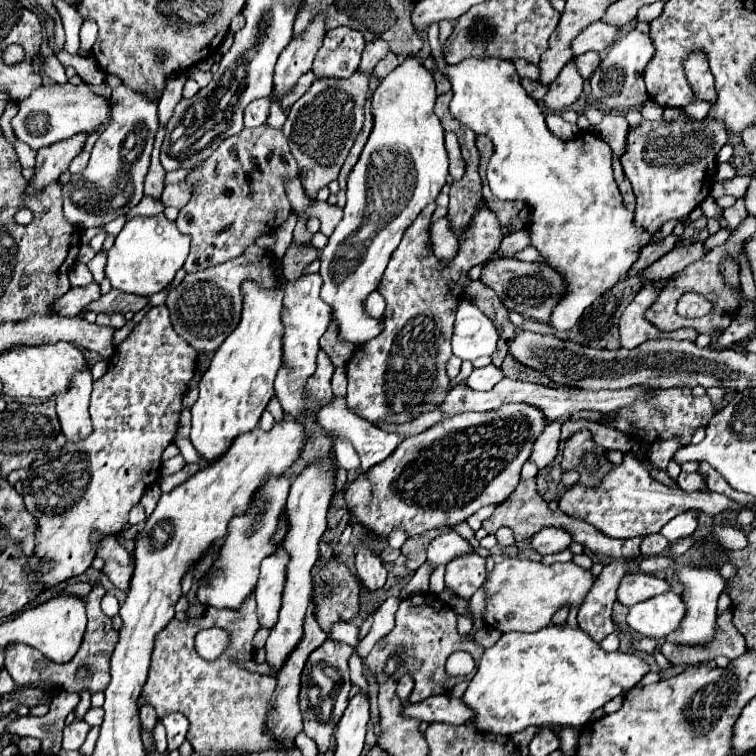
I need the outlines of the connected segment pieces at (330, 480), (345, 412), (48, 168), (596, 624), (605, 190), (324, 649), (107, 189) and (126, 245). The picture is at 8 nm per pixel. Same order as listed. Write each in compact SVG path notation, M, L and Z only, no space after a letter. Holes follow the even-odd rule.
M318 459L316 465L308 467L300 477L292 481L290 487L290 497L286 505L286 537L282 539L280 547L288 553L290 563L286 565L286 581L284 581L284 591L282 591L282 609L280 609L280 619L272 627L268 639L266 639L266 663L268 667L278 673L288 655L294 651L294 647L300 643L304 635L304 617L306 609L310 603L312 595L312 577L310 571L318 559L318 541L322 533L326 531L326 513L332 497L332 487L334 487L334 467L332 461L322 461Z
M336 397L336 401L332 401L328 407L320 407L320 409L314 411L314 413L316 413L318 423L322 423L322 427L326 427L328 431L332 431L332 437L334 437L334 439L342 437L342 439L348 439L348 441L354 445L356 453L358 453L360 459L362 459L362 471L370 471L374 465L382 463L382 461L384 461L386 457L390 457L390 455L394 453L394 449L404 441L404 435L400 435L400 433L386 433L386 431L374 427L372 423L362 421L358 415L354 415L354 413L346 407L346 401L344 401L342 397Z
M78 133L62 143L54 143L50 147L42 147L36 153L36 175L30 181L30 187L26 189L26 195L38 195L42 187L50 185L52 181L58 181L60 173L68 169L70 161L82 151L86 143L86 133Z
M614 559L610 565L606 565L578 609L578 625L598 643L614 631L614 623L610 617L612 605L616 601L618 583L622 575L628 573L628 569L630 561L624 559Z
M438 23L430 24L427 31L436 65L442 73L450 77L452 83L454 97L450 101L450 113L462 125L466 125L474 133L490 137L490 141L494 143L494 153L488 163L488 183L492 193L498 199L526 201L526 205L530 207L530 245L538 249L544 263L558 271L566 283L564 297L552 309L550 325L558 331L568 331L600 295L610 291L628 275L642 247L652 241L652 235L646 229L634 225L634 213L624 207L622 195L612 177L612 151L602 139L596 139L596 135L592 133L588 133L588 137L580 137L578 143L566 143L558 139L548 131L542 107L520 85L520 77L512 61L466 59L466 63L450 67L441 54Z
M328 639L310 655L310 659L304 667L302 689L300 689L300 711L304 717L304 733L316 743L318 753L328 751L336 725L342 719L344 709L348 705L348 691L352 685L350 685L346 657L350 657L352 653L354 653L354 647ZM310 687L318 687L320 695L310 695Z
M120 85L112 89L112 113L108 119L106 129L100 133L100 139L96 141L90 163L80 175L72 175L68 183L62 185L62 199L64 199L64 215L70 223L76 227L102 227L110 223L112 219L124 215L128 211L128 203L140 203L144 197L144 177L150 167L150 153L152 153L152 143L154 135L158 129L158 101L150 99L144 91L140 89L130 89L126 85Z
M164 215L158 217L134 217L126 221L124 229L116 237L112 249L108 251L106 277L112 289L150 297L172 283L176 271L184 265L190 251L190 237L182 235L172 221Z

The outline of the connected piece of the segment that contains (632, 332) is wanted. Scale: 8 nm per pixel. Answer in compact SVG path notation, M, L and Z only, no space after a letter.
M662 283L656 285L646 285L638 291L638 295L634 297L634 301L626 307L626 311L620 317L620 347L624 349L634 349L640 343L648 341L648 339L660 339L664 337L662 331L658 331L652 323L646 323L644 319L644 311L646 307L650 307L654 295L658 295L658 287Z

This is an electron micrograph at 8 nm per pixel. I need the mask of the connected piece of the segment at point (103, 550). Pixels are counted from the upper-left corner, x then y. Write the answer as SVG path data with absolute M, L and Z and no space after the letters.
M94 533L92 537L100 541L98 555L106 561L102 573L114 583L114 587L118 587L120 591L128 591L130 577L132 577L132 571L134 571L134 563L130 559L130 555L118 543L116 537L102 537L100 539L98 533Z

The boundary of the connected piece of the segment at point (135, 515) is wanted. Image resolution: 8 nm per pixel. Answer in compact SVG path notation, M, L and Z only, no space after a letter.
M140 503L135 505L129 514L129 520L127 526L118 534L118 537L122 532L128 529L130 526L138 524L139 522L146 521L147 517L144 514L144 509Z

